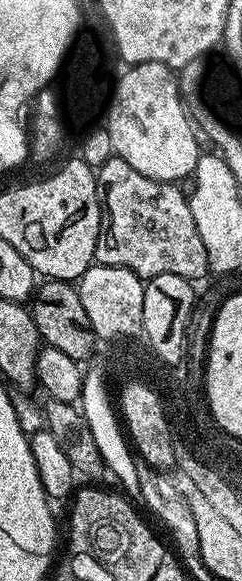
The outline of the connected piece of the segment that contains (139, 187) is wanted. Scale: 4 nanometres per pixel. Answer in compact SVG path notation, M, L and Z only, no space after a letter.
M110 156L97 170L96 176L104 198L105 213L102 236L98 238L98 246L94 252L97 264L124 267L143 279L165 273L195 279L194 277L202 277L208 273L210 264L204 251L204 239L200 239L200 231L196 231L196 219L192 219L189 196L185 192L182 194L177 184L148 179L148 175L140 175L136 167L128 167L124 159L116 156Z

